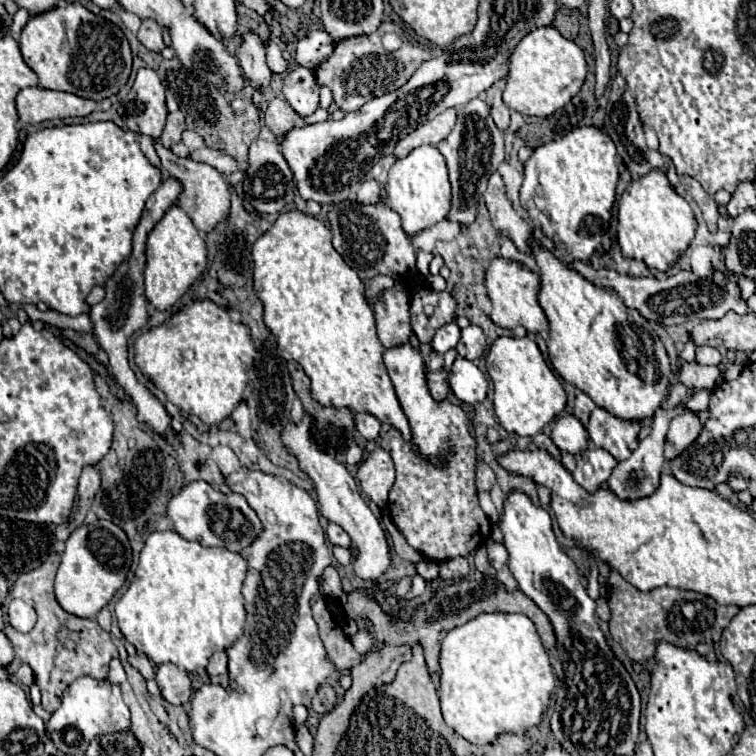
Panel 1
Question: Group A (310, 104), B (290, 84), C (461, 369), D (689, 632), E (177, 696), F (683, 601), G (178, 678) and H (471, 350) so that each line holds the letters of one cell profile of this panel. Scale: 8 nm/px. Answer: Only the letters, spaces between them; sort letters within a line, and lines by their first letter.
A B
C
D F
E G
H

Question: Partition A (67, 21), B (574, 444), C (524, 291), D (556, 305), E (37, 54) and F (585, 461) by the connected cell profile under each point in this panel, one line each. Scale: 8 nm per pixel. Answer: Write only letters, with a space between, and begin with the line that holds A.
A E
B
C
D
F

